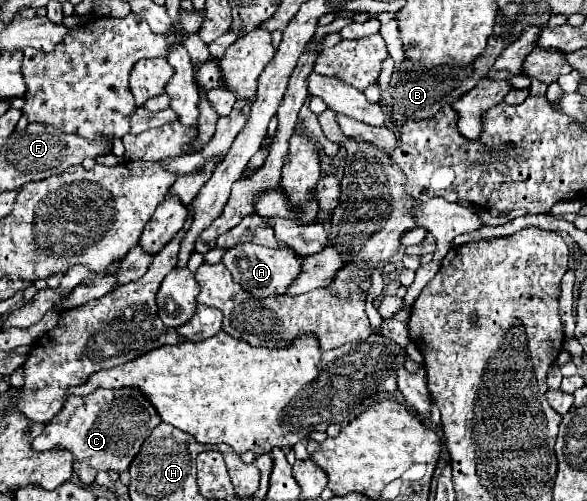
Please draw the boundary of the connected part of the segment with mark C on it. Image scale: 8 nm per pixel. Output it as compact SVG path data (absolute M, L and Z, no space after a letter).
M97 389L87 397L67 397L63 409L33 441L33 451L69 449L75 457L73 471L83 485L93 485L99 471L127 471L143 441L161 423L153 405L137 389Z

